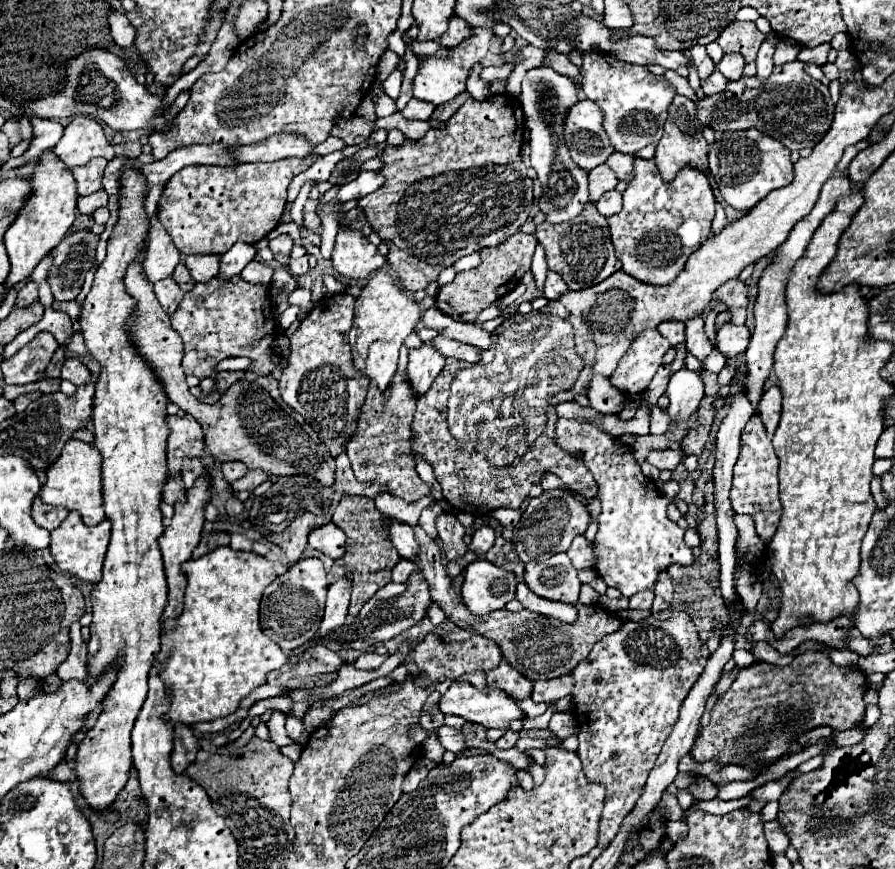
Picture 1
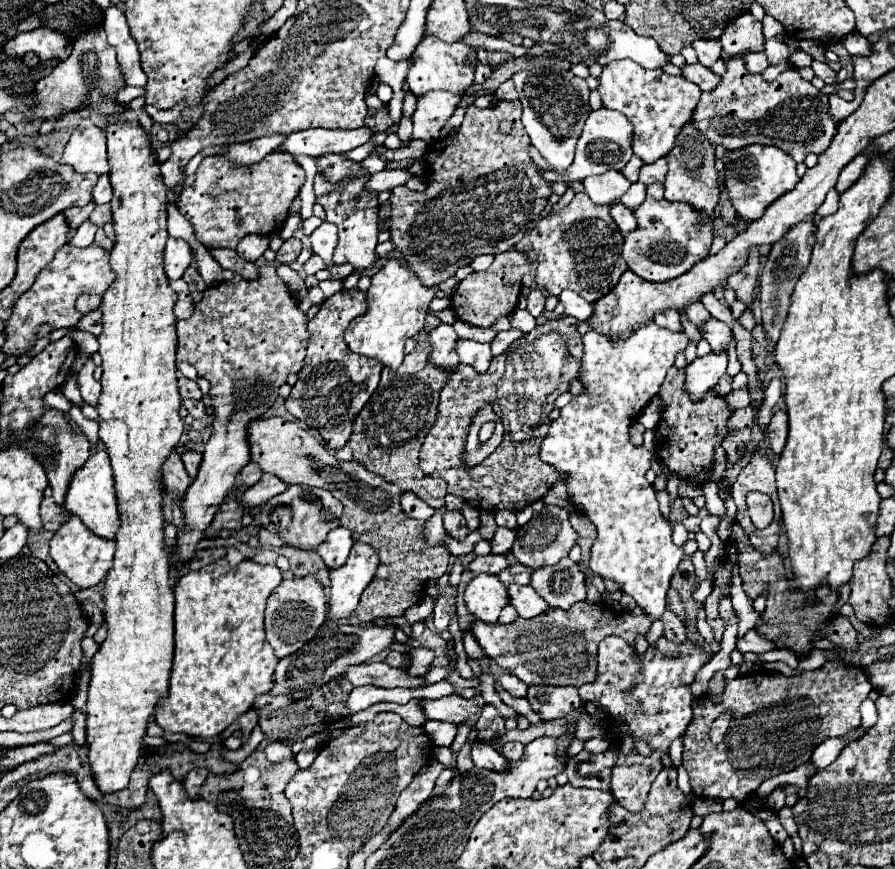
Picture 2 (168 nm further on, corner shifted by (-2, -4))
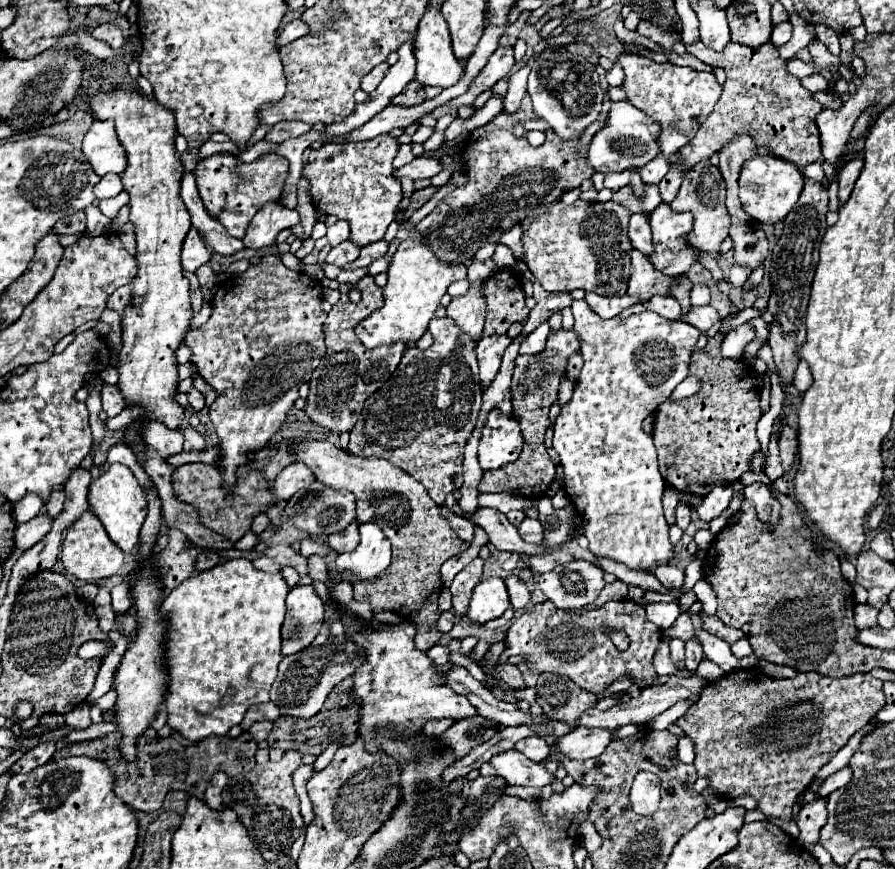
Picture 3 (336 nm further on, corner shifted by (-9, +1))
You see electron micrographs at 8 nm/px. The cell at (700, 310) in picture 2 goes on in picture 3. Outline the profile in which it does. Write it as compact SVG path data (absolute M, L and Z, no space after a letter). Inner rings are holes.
M693 284L693 288L691 288L691 304L693 306L709 304L709 288L705 284Z

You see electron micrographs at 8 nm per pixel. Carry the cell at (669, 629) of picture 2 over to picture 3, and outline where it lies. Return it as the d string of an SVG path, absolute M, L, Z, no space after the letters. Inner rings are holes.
M689 640L689 642L685 642L687 644L687 652L685 652L685 668L693 674L695 670L697 670L697 666L701 664L701 660L703 660L703 650L701 650L701 646L697 644L697 642L693 642L693 640Z

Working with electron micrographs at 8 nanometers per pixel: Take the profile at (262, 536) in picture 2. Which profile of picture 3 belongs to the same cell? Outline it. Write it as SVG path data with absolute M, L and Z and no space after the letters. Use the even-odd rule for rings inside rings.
M304 539L300 542L299 553L308 558L311 555L325 556L329 552L333 551L328 545L319 544L313 539Z

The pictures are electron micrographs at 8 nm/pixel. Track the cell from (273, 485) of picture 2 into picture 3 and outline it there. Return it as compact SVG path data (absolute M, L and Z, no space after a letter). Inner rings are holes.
M295 462L293 466L287 466L273 482L273 494L281 500L289 500L297 490L307 488L315 480L313 472L303 464Z

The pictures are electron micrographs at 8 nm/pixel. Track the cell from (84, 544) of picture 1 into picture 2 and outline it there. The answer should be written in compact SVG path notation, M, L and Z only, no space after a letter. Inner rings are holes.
M70 517L68 523L64 523L60 527L60 531L52 537L50 541L50 557L54 559L54 563L58 565L58 569L78 587L94 587L98 585L108 569L112 567L112 559L114 559L114 539L100 539L98 535L94 535L92 531L88 531L88 527L84 527L84 523L78 517Z

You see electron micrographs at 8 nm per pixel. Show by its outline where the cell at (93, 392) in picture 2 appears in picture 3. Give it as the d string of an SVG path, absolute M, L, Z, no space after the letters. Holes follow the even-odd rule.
M111 384L103 386L101 396L103 396L103 412L109 418L117 416L121 410L127 408L127 400L123 398L123 394L119 394L119 388L117 386L111 386Z

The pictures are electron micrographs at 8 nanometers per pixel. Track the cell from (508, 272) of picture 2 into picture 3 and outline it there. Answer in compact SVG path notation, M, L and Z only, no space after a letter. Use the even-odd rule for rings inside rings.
M509 268L499 270L489 278L483 286L483 294L489 308L483 336L505 334L511 324L521 322L529 314L521 290L521 278Z

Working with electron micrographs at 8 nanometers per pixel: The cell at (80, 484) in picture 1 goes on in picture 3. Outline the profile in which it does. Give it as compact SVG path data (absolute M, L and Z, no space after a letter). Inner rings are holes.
M111 464L111 468L101 474L97 480L89 486L89 506L91 512L97 514L97 518L103 522L109 538L125 552L133 552L139 544L139 532L147 516L147 498L145 490L139 486L133 472L123 464Z

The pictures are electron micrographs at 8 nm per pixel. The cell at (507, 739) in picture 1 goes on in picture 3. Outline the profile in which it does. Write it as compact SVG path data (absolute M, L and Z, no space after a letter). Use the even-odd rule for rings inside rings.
M529 736L525 740L519 740L515 744L515 750L519 750L521 754L525 754L527 758L531 758L533 762L545 762L547 754L549 754L549 746L543 738L539 736Z

